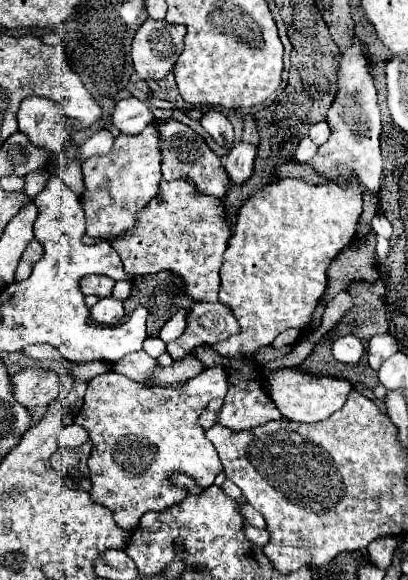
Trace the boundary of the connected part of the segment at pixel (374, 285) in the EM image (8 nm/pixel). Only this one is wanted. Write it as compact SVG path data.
M357 280L349 284L347 292L353 298L353 306L343 318L343 322L347 322L347 334L357 336L363 342L363 346L367 346L371 336L387 332L389 328L387 308L383 302L385 284L381 280Z

